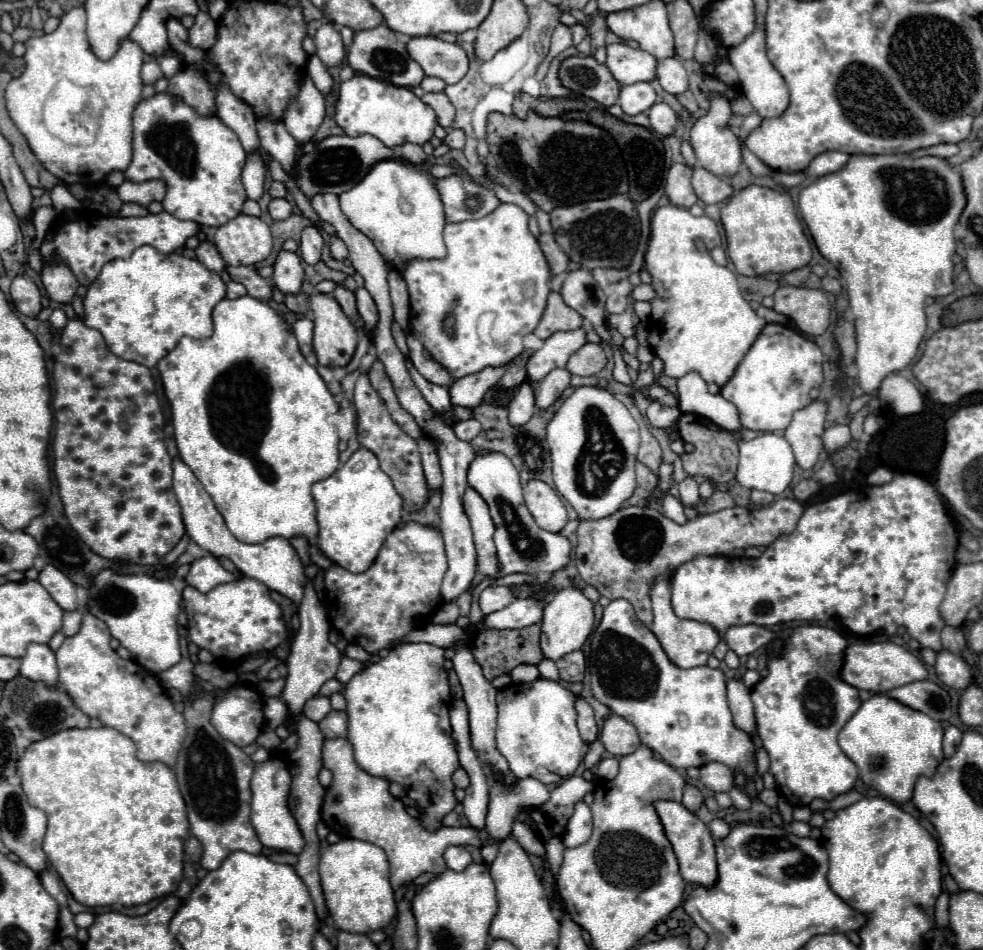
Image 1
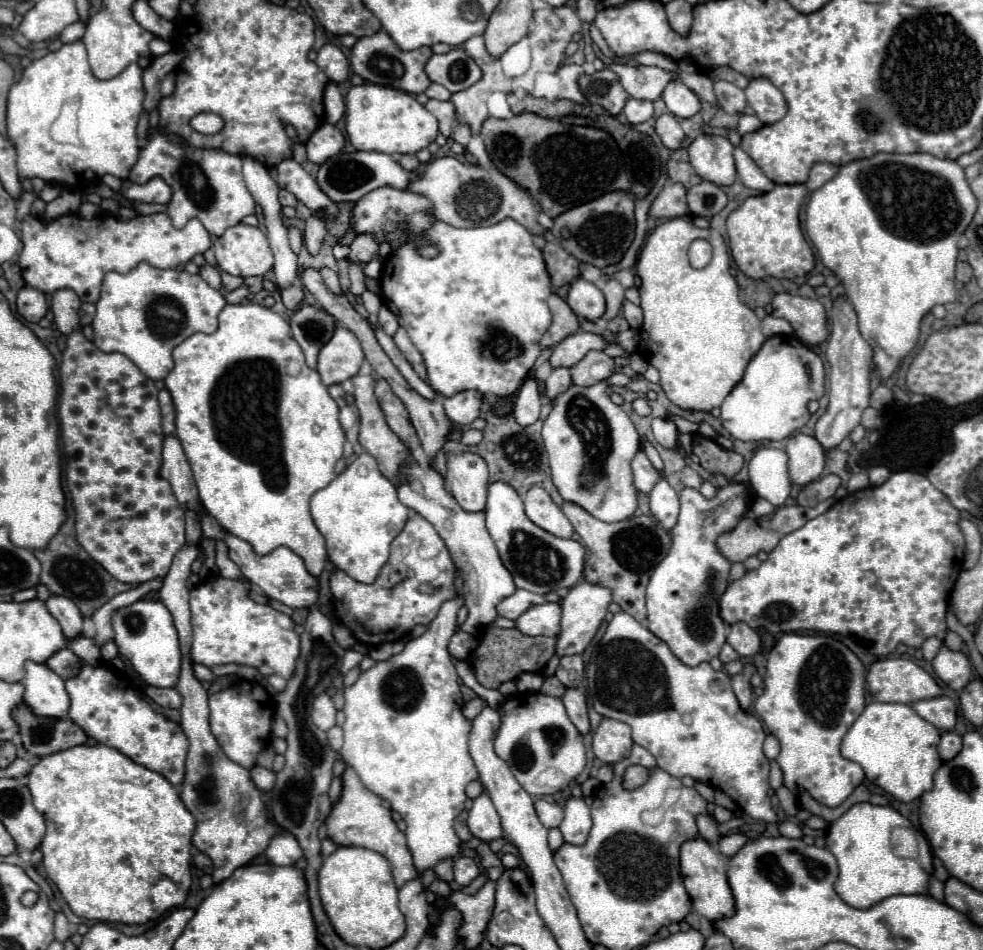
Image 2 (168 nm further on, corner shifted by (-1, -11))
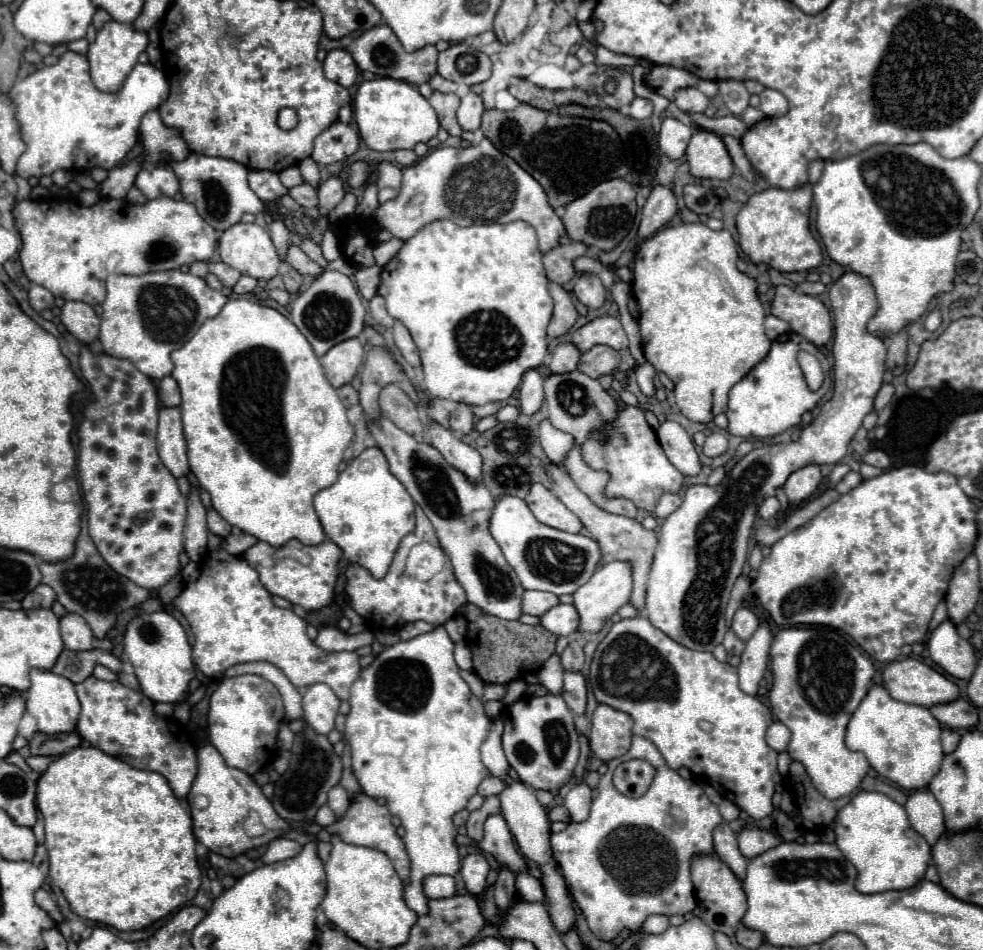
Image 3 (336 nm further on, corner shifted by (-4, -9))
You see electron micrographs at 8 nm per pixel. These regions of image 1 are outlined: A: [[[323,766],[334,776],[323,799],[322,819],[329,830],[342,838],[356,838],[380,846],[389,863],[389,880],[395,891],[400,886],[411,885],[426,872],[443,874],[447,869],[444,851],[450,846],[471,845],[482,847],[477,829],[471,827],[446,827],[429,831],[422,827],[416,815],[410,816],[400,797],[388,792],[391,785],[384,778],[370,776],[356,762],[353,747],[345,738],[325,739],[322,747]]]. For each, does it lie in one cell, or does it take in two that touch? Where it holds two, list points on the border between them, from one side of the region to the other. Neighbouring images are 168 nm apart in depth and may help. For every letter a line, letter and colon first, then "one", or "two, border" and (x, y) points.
A: one

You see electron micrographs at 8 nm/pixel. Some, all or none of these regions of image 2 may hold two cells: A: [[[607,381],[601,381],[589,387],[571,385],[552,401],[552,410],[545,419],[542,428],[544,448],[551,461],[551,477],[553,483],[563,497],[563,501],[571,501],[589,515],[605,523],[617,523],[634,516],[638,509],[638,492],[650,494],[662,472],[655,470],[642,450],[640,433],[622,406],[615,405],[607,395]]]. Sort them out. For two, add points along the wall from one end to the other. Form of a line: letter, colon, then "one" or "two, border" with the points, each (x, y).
A: two, border (641, 450), (633, 457), (630, 463), (633, 485), (637, 492)

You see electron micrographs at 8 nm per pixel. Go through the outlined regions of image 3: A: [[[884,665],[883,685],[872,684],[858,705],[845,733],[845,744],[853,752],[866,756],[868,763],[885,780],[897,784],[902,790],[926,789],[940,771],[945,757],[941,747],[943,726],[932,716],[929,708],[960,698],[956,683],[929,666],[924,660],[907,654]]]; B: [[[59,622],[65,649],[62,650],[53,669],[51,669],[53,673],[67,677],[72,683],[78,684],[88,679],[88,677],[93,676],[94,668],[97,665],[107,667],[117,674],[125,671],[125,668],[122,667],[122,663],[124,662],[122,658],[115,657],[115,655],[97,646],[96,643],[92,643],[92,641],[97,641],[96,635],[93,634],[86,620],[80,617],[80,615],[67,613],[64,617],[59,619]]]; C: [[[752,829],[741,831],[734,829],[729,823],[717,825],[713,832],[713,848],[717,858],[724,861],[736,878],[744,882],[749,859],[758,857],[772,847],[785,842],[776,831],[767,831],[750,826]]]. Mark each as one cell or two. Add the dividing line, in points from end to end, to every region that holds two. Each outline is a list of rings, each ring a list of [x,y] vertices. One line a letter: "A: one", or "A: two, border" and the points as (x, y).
A: two, border (883, 685), (893, 698), (928, 708)
B: two, border (97, 646), (89, 650), (69, 650), (65, 648)
C: two, border (737, 831), (736, 839), (739, 851), (748, 860)

